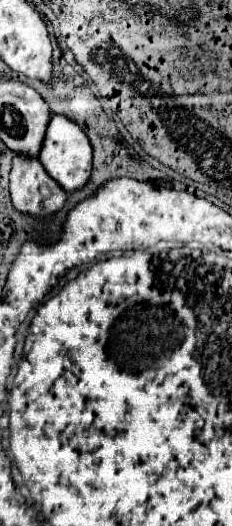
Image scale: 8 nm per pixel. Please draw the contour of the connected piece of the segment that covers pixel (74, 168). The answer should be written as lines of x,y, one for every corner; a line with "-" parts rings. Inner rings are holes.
51,115
51,121
47,125
47,133
43,139
43,147
39,153
39,161
43,163
45,171
65,189
65,191
75,191
79,187
83,187
91,175
91,143
85,135
85,131
71,123
71,119
67,119
65,115

